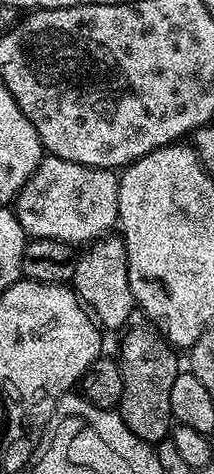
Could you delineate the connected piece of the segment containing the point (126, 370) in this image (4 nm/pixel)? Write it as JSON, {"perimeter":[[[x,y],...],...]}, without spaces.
{"perimeter":[[[161,333],[146,334],[142,346],[134,342],[122,350],[122,358],[117,359],[124,380],[124,392],[120,396],[117,413],[122,415],[124,424],[132,428],[140,440],[151,444],[167,441],[172,430],[170,409],[172,408],[172,384],[180,373],[175,347],[166,341]]]}

